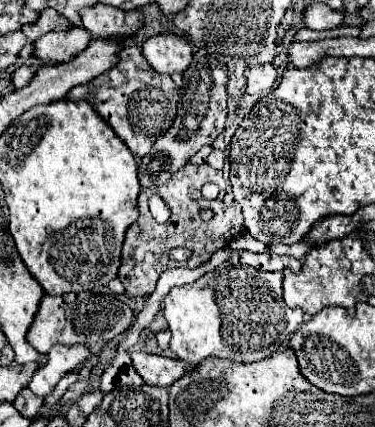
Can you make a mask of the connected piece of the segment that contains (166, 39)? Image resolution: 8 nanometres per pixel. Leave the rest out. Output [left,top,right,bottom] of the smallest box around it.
[142,34,192,74]

